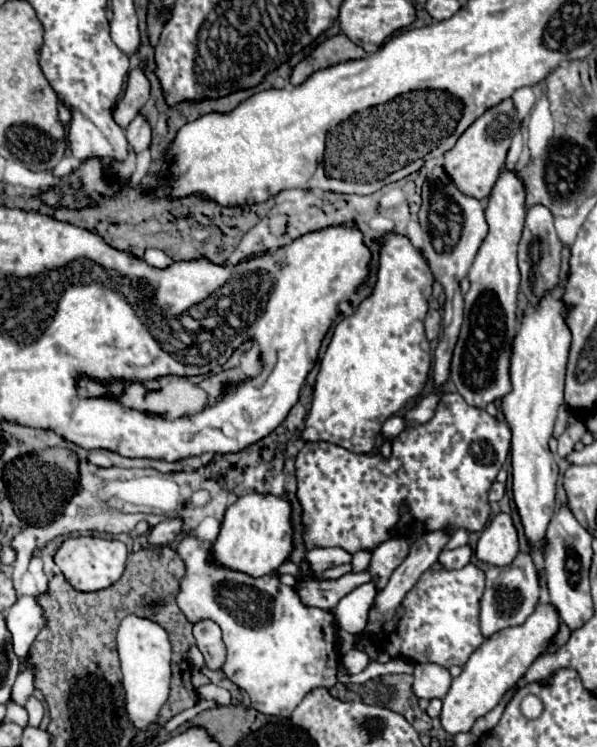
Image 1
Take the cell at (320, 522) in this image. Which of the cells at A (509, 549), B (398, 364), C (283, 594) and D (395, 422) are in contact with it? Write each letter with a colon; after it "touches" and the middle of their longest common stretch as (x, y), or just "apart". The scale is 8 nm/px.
A: touches (487, 522)
B: touches (340, 446)
C: apart
D: touches (399, 434)

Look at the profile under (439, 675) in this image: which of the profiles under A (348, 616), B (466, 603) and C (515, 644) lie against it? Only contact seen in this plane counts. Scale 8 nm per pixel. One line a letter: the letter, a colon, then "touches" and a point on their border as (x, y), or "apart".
A: apart
B: touches (431, 663)
C: touches (448, 689)

